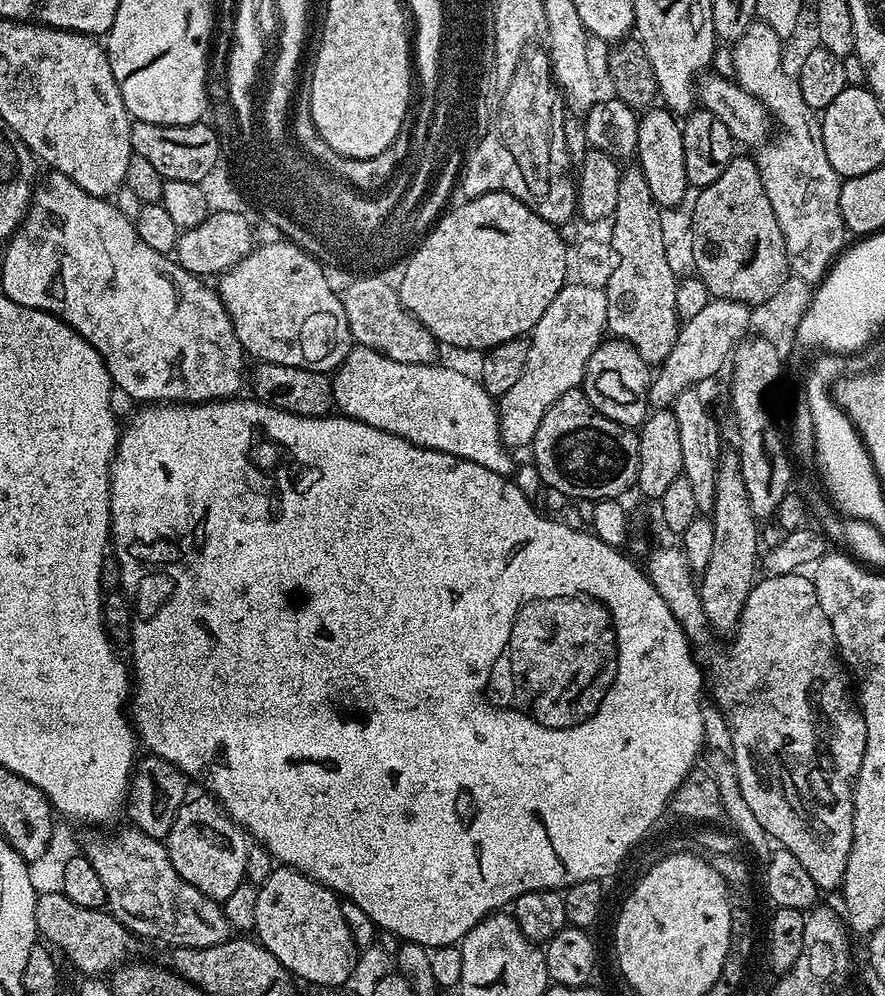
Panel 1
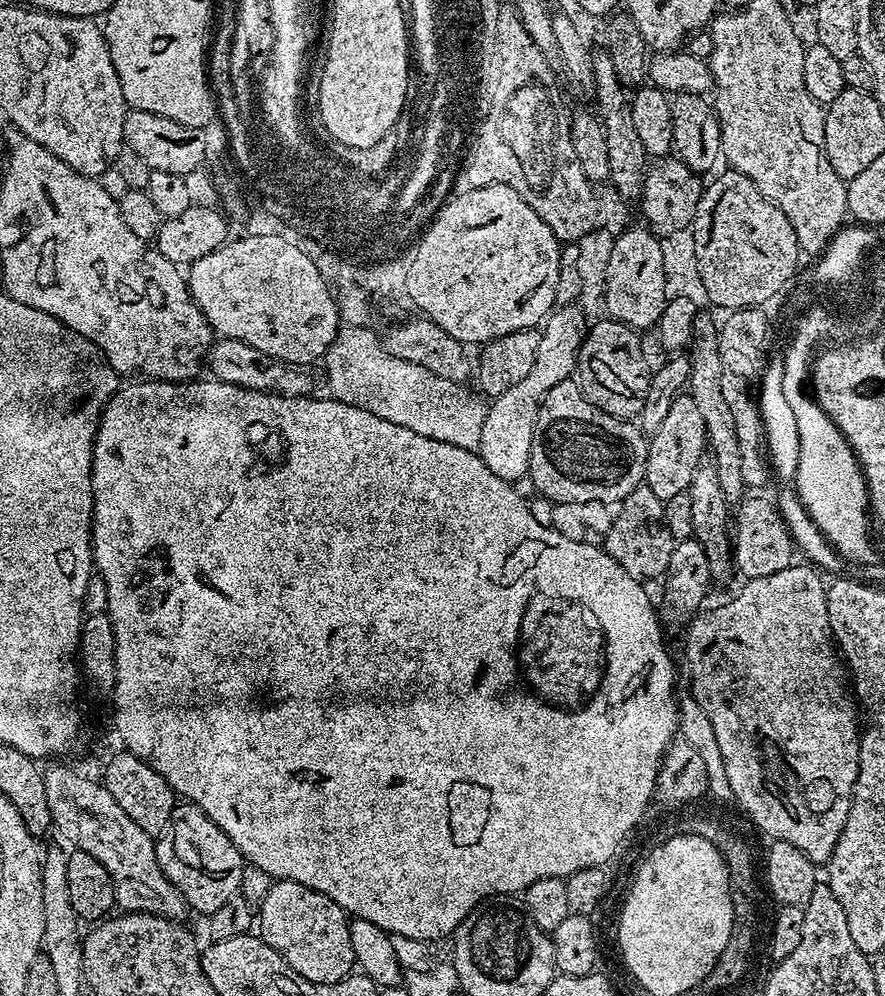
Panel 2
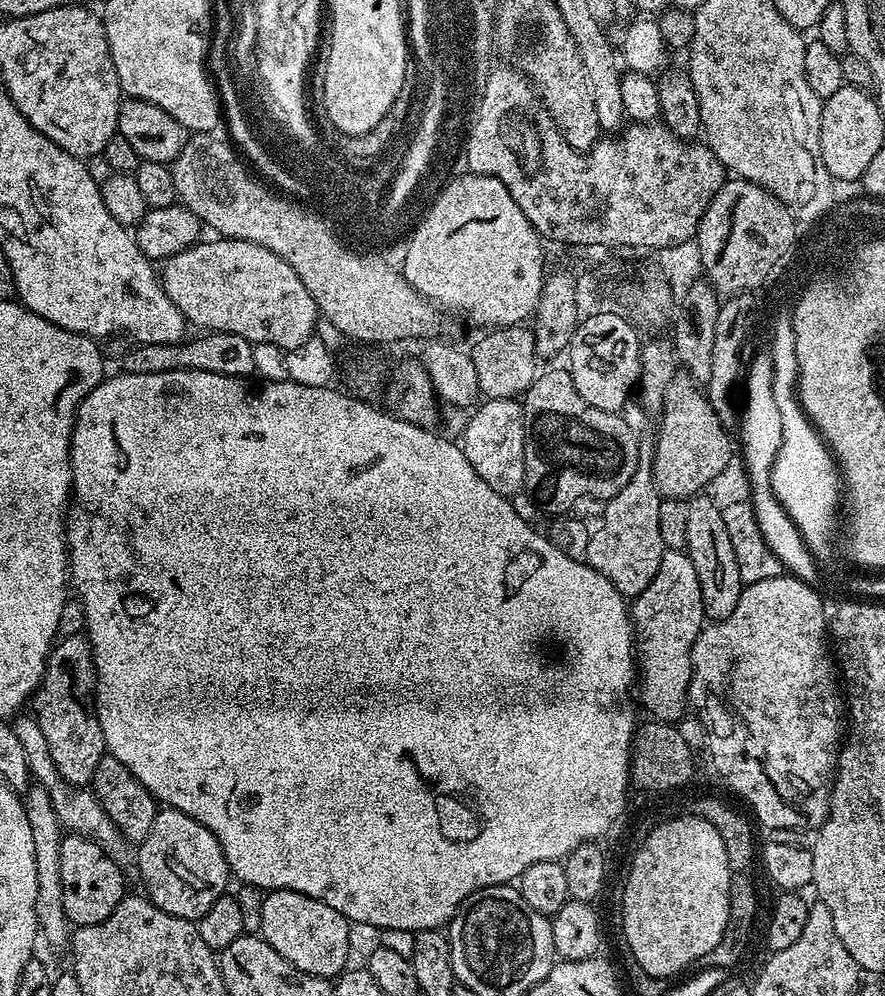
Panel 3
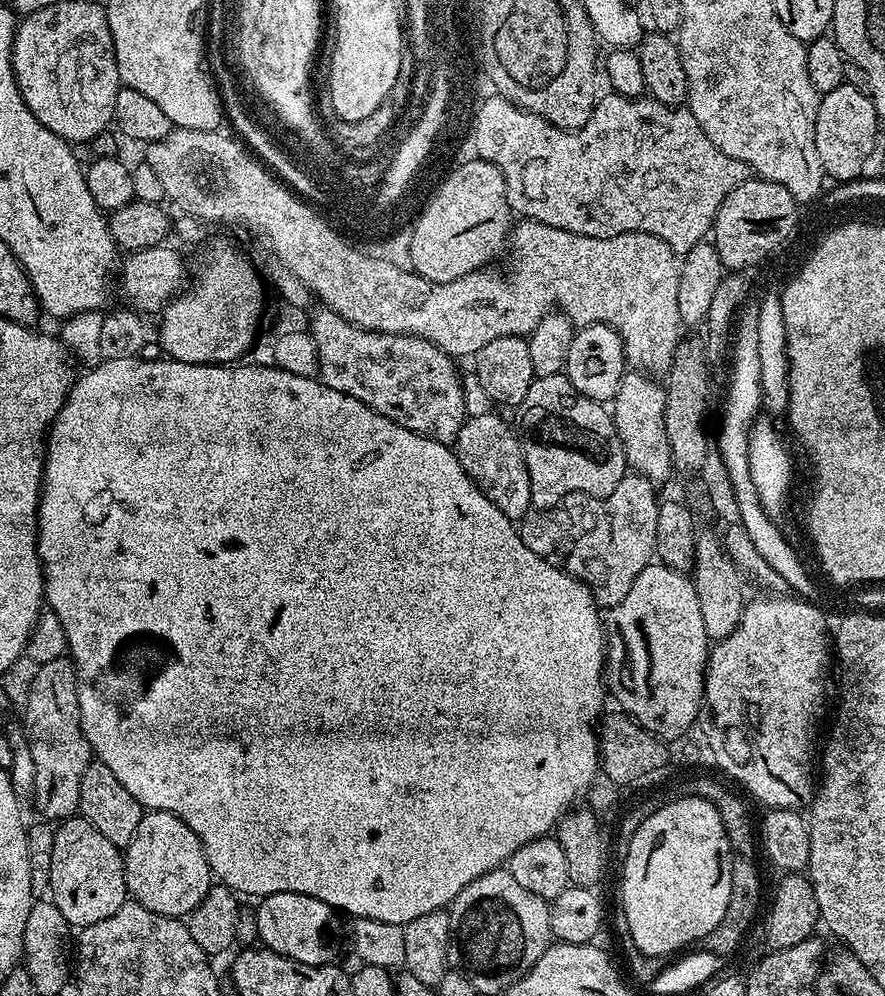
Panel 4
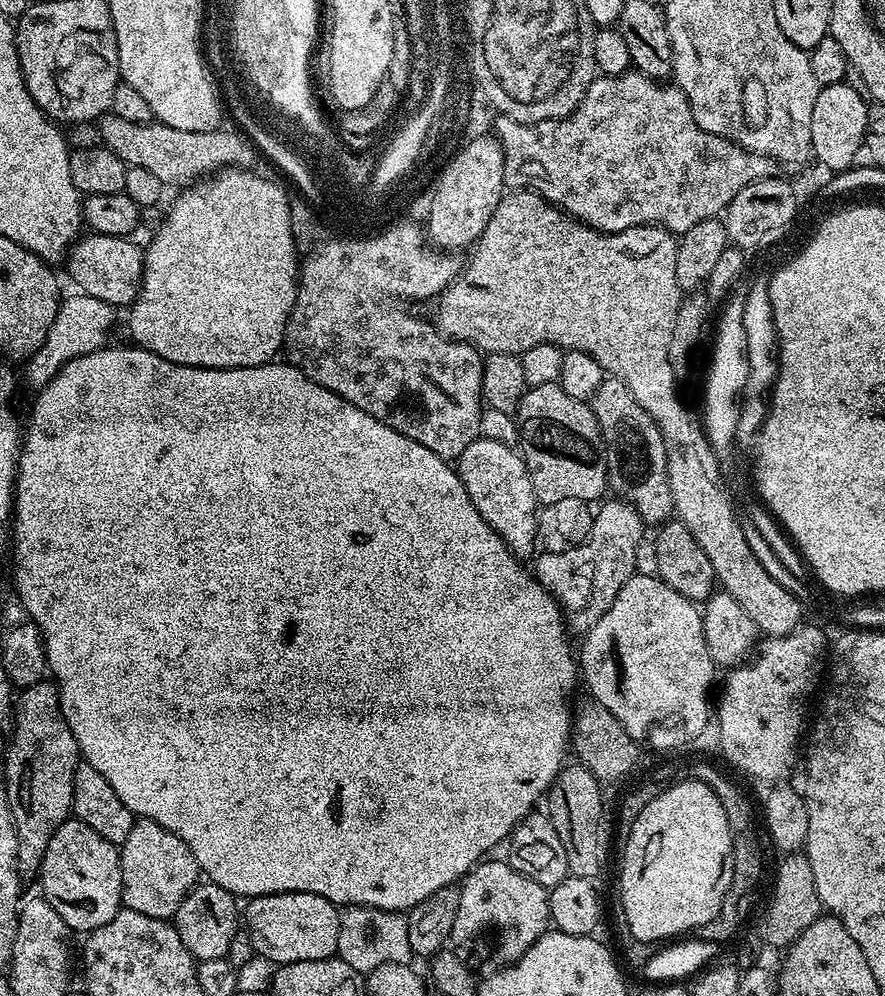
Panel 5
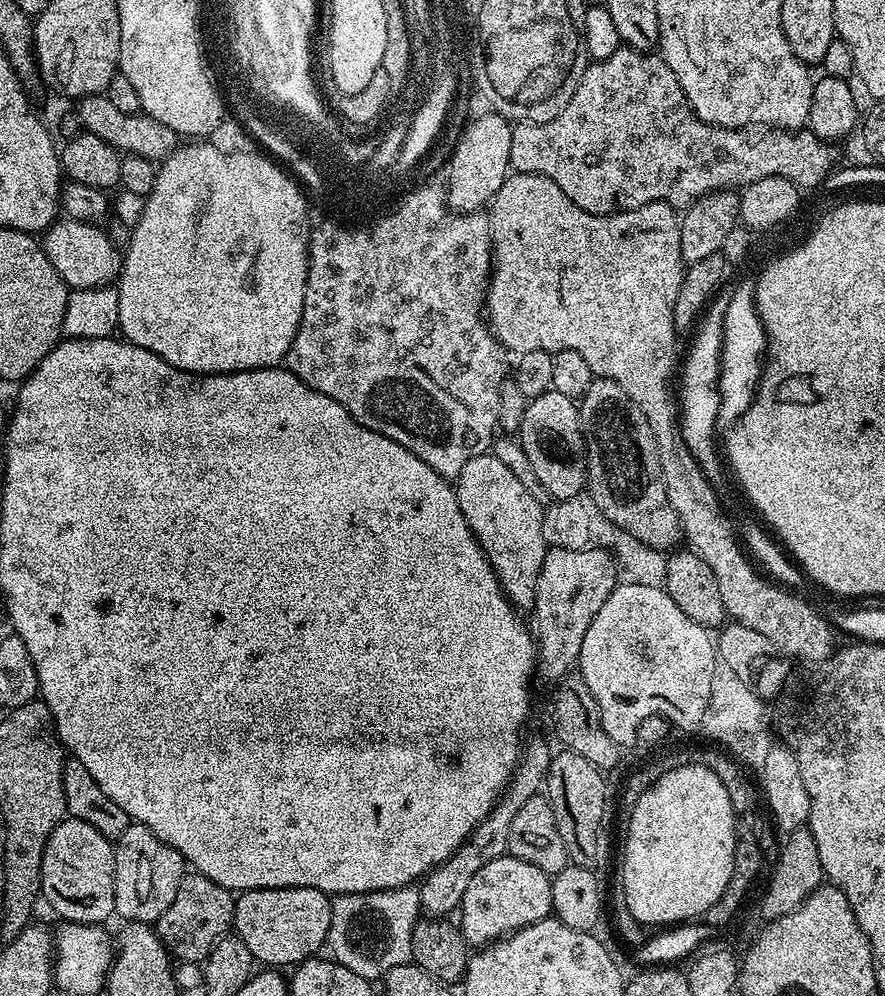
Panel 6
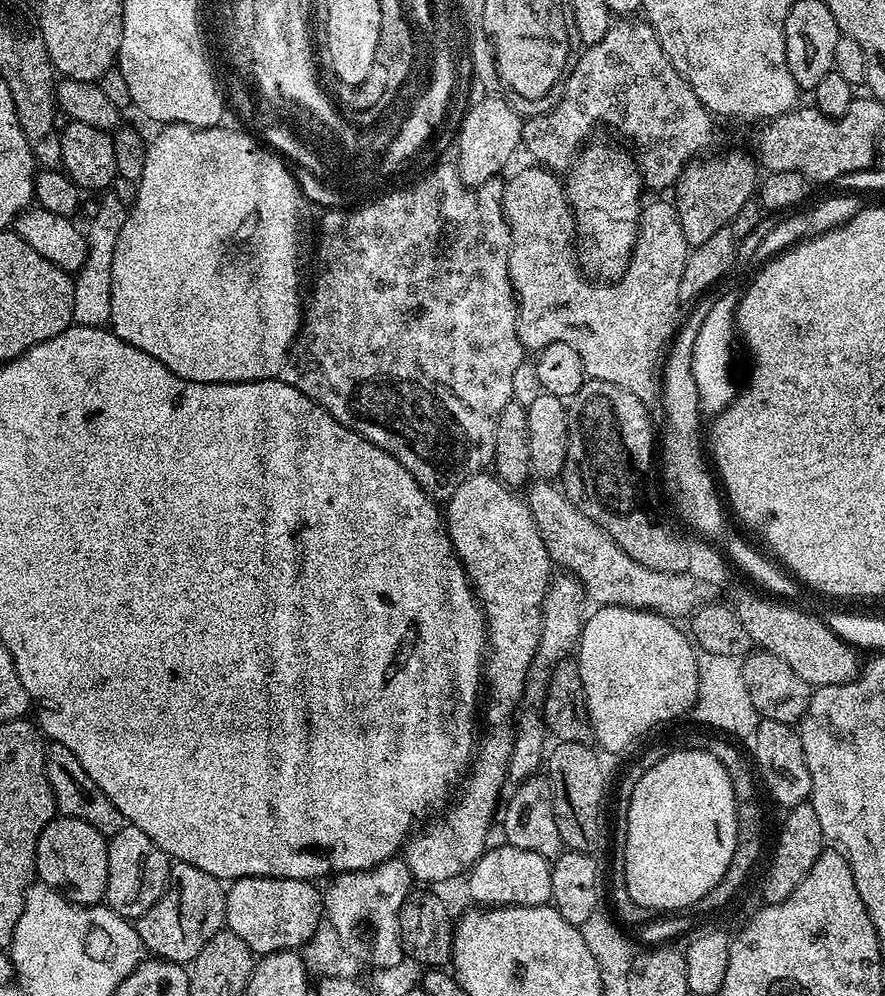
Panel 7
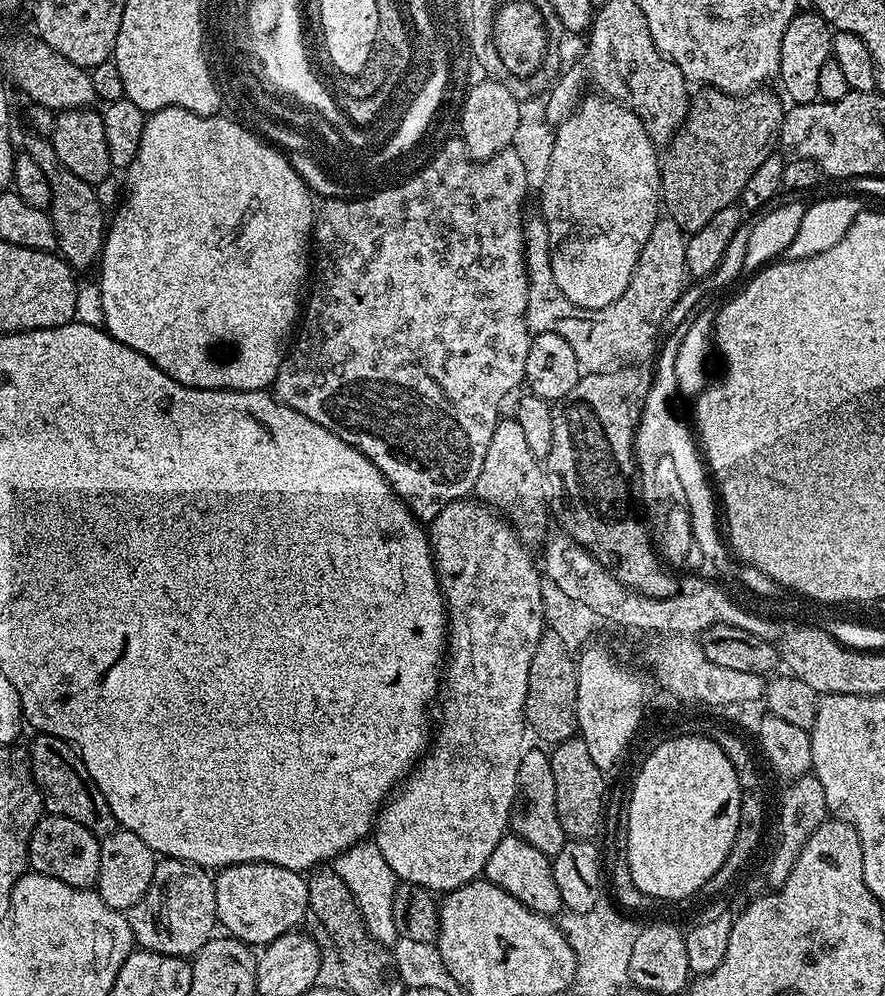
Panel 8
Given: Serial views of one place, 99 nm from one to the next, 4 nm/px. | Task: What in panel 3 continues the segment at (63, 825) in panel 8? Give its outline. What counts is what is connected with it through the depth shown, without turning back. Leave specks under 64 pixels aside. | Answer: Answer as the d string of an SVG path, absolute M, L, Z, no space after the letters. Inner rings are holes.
M75 834L63 837L61 842L62 894L64 895L65 914L73 925L97 924L110 918L110 914L116 909L118 902L126 895L124 872L120 867L121 865L117 861L108 857L106 850L102 850L102 846L98 846L98 842Z

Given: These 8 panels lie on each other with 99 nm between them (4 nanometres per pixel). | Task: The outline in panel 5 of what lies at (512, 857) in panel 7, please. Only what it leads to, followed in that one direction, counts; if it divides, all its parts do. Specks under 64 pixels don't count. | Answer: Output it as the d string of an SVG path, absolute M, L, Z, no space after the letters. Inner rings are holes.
M488 858L477 864L459 885L458 914L454 914L454 926L450 937L450 944L456 957L476 970L480 970L483 964L488 970L508 967L518 958L522 958L522 954L530 950L530 946L534 946L537 938L550 928L549 889L534 882L530 877L515 872L503 859L492 859Z

